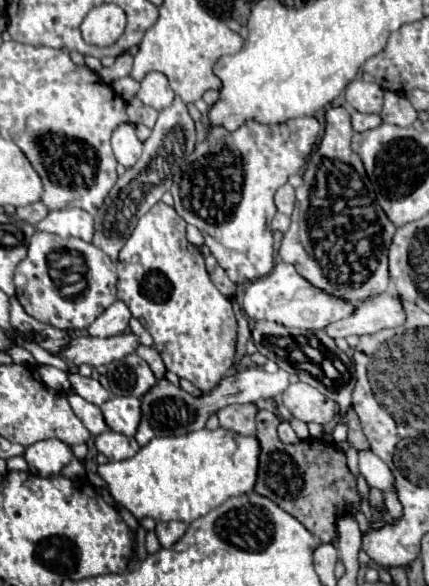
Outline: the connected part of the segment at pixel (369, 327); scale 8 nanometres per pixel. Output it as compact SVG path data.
M384 292L368 302L362 302L360 308L344 320L338 320L326 328L330 338L346 338L350 334L364 336L374 334L384 328L396 328L404 324L404 308L398 294Z

